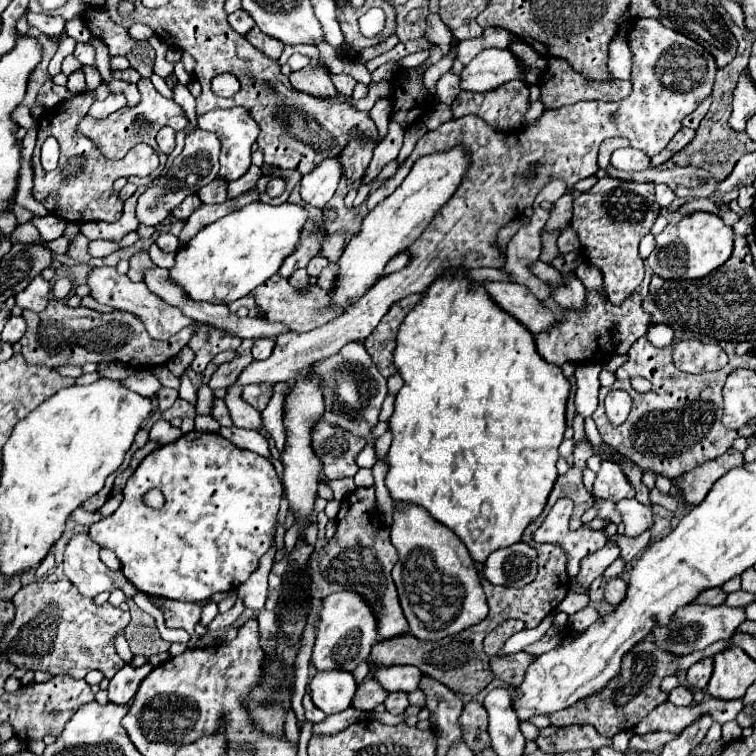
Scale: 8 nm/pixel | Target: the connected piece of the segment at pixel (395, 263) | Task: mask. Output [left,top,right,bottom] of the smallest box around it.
[381,251,411,277]

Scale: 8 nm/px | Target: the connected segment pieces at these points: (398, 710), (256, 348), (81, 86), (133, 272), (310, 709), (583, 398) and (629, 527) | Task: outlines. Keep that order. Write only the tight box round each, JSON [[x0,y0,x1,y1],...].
[[385,693,409,715],[253,339,275,359],[67,71,85,93],[127,253,153,281],[303,691,325,723],[575,365,601,417],[617,499,653,537]]

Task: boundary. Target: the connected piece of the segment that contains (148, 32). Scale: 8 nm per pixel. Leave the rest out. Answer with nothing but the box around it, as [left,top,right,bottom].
[128,23,154,40]

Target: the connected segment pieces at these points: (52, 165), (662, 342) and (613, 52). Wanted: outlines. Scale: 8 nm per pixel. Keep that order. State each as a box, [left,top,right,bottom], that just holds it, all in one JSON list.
[[40,137,59,172],[647,325,673,347],[607,35,631,79]]

